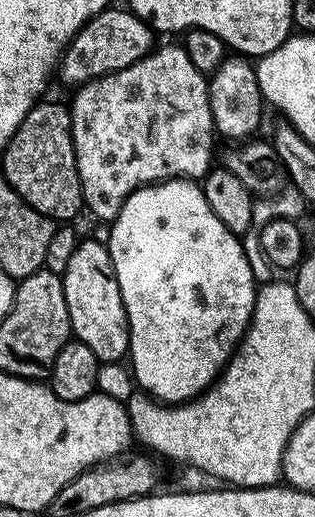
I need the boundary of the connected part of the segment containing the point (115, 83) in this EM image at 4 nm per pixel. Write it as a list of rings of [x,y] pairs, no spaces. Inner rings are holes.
[[[181,44],[166,45],[155,48],[153,51],[145,54],[139,61],[132,63],[127,69],[117,69],[114,73],[107,73],[104,77],[95,77],[92,81],[87,81],[85,85],[77,90],[74,102],[69,102],[70,111],[70,133],[74,137],[74,158],[78,164],[78,178],[82,188],[83,206],[98,221],[113,223],[120,207],[142,185],[153,185],[156,181],[172,181],[176,177],[185,177],[187,179],[201,179],[210,172],[216,161],[216,149],[214,153],[214,137],[216,130],[214,120],[212,119],[212,107],[210,106],[210,87],[207,74],[201,73],[196,69],[195,64],[189,58],[188,51]]]

